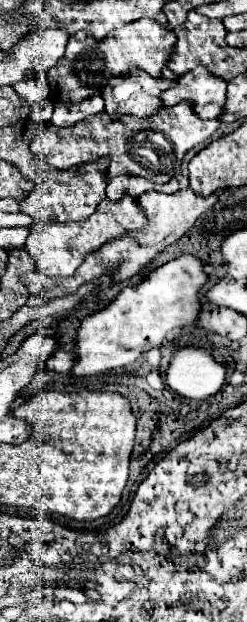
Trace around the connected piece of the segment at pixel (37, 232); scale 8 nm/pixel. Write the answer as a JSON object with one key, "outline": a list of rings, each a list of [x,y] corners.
{"outline":[[[125,195],[119,201],[103,199],[97,211],[85,219],[85,221],[75,221],[75,223],[33,223],[31,233],[27,237],[25,249],[31,253],[31,257],[37,263],[37,269],[45,275],[51,277],[71,277],[77,267],[85,261],[85,257],[97,247],[105,245],[109,239],[121,237],[125,233],[137,231],[147,223],[145,213],[141,213],[139,205],[135,199]]]}

